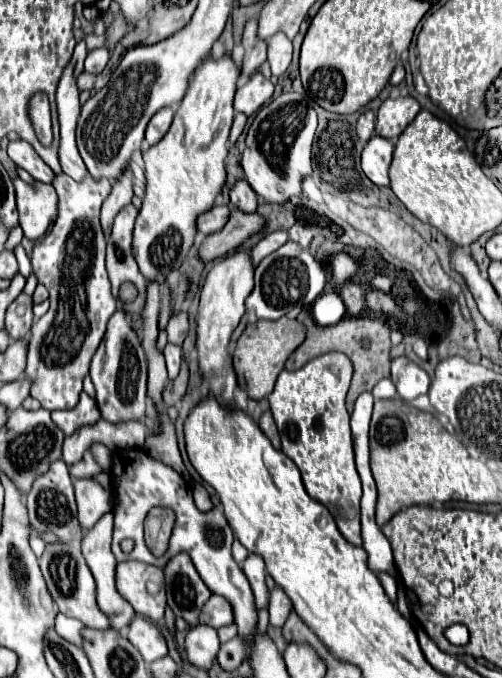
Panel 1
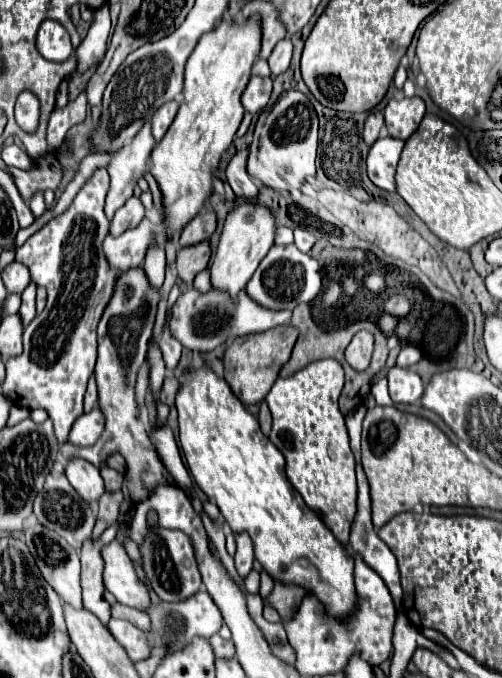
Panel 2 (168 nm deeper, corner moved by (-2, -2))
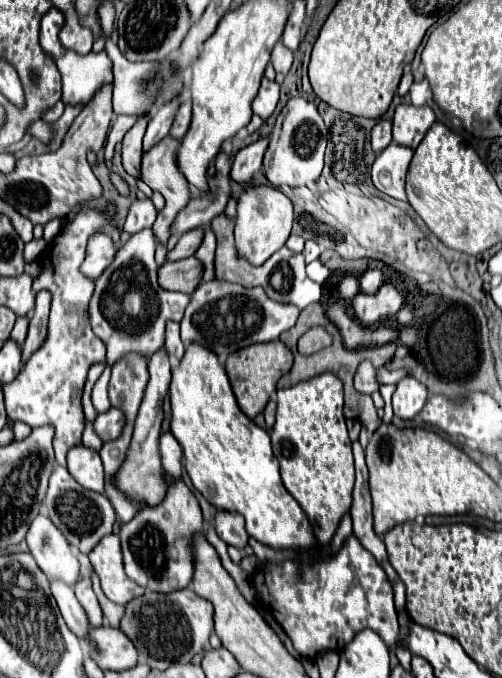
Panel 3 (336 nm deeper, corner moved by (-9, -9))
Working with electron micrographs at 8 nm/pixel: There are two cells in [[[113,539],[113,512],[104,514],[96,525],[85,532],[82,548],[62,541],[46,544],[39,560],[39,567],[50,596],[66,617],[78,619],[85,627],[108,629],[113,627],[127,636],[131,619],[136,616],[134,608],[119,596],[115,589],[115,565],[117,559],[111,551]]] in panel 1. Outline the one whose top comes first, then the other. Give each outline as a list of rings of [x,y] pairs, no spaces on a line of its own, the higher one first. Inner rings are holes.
[[[113,512],[104,514],[96,525],[85,532],[82,538],[82,555],[86,565],[90,568],[95,581],[95,600],[102,611],[103,616],[110,621],[110,626],[117,629],[122,635],[127,636],[127,630],[131,619],[136,616],[134,608],[131,608],[127,601],[119,596],[115,589],[115,565],[117,559],[111,551],[111,542],[113,539]]]
[[[62,541],[46,544],[46,548],[38,560],[50,596],[58,605],[60,613],[66,617],[78,619],[85,627],[92,629],[103,630],[112,627],[96,603],[94,576],[86,565],[78,545],[70,545],[70,543]]]

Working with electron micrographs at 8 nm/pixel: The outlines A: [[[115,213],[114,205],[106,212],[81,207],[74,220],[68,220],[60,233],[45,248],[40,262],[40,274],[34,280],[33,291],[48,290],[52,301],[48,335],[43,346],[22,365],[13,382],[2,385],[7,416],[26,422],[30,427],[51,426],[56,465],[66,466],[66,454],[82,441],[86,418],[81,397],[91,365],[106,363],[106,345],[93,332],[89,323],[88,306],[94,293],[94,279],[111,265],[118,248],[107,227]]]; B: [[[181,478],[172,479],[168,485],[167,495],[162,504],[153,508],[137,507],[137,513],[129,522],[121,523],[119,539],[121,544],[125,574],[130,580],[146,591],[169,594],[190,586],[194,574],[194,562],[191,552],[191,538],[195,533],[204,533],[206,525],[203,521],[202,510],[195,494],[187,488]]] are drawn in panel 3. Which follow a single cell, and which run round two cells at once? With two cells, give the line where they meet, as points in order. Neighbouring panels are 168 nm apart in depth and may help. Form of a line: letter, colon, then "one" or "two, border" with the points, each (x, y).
A: two, border (106, 230), (95, 231), (89, 237), (79, 266), (87, 277), (93, 279)
B: one

